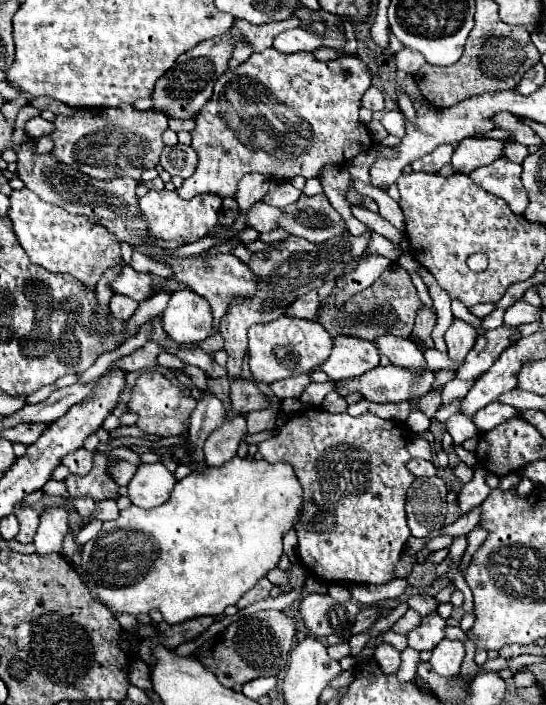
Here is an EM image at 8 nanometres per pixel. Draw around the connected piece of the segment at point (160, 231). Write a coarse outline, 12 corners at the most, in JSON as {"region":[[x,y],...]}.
{"region":[[148,190],[138,204],[152,238],[190,244],[218,226],[222,198]]}

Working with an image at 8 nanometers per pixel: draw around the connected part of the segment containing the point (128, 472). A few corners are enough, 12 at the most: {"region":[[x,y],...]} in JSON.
{"region":[[118,460],[110,466],[112,478],[120,486],[132,480],[136,466]]}

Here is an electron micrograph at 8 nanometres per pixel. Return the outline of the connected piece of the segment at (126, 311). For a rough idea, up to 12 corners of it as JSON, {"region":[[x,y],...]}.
{"region":[[112,296],[110,312],[126,322],[138,308],[138,302],[126,296]]}

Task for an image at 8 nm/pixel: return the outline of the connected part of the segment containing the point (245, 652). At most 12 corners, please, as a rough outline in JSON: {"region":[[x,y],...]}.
{"region":[[246,616],[206,640],[194,658],[222,686],[278,676],[294,620]]}

